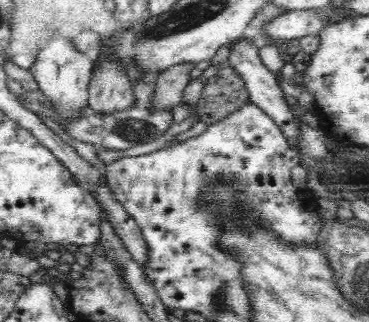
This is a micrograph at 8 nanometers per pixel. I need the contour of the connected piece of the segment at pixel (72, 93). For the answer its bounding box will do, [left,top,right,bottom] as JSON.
[28,33,91,128]

